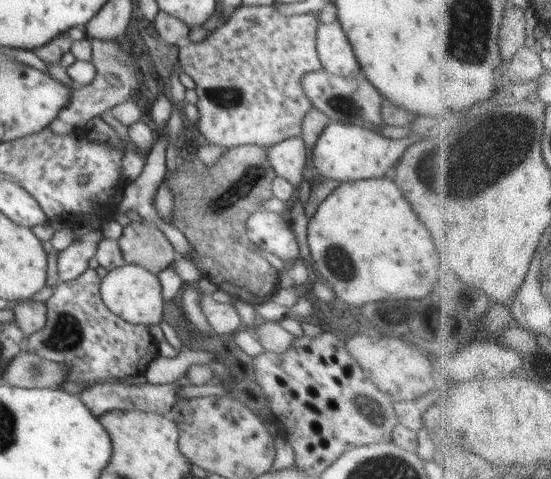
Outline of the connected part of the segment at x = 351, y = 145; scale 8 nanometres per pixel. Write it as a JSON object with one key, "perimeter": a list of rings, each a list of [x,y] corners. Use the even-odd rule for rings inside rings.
{"perimeter":[[[331,122],[314,145],[313,163],[321,177],[340,183],[385,177],[415,141],[416,137],[411,134],[402,140],[392,140],[360,125]]]}

